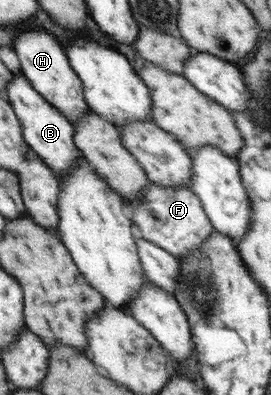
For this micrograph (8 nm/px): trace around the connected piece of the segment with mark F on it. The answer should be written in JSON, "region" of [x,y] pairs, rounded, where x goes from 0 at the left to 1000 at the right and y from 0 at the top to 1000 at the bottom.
{"region":[[[576,463],[554,466],[524,504],[480,511],[524,603],[579,618],[653,656],[694,653],[694,646],[734,633],[790,582],[734,499],[697,476],[598,476]]]}

